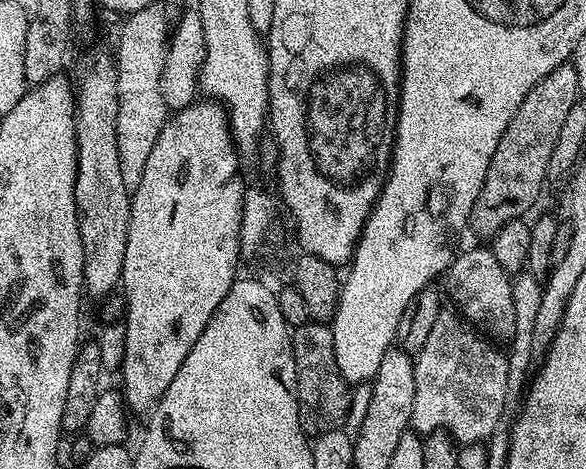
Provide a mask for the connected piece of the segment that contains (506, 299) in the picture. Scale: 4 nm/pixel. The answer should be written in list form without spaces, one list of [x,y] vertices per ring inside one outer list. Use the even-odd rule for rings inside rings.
[[[488,247],[460,251],[448,265],[443,282],[450,298],[457,304],[459,314],[486,339],[510,343],[516,333],[516,315],[512,298],[510,275],[504,270]]]

